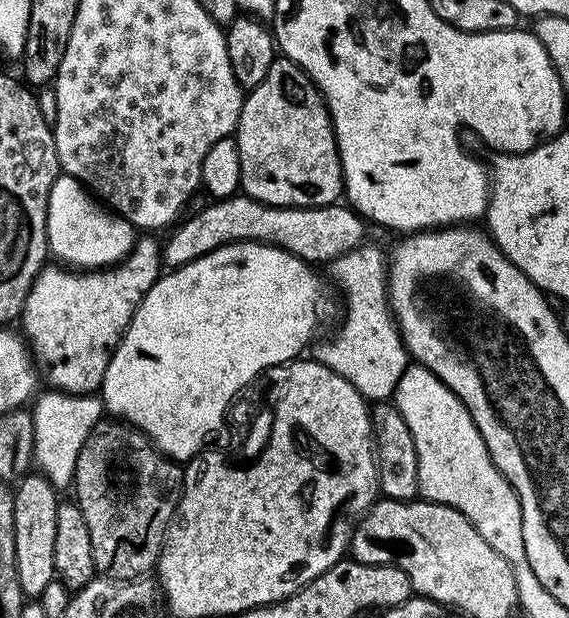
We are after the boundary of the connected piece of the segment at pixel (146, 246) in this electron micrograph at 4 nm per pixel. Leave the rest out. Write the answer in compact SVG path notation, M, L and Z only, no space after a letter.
M135 238L134 248L113 267L67 269L47 265L36 277L22 306L20 331L28 340L35 364L44 369L45 382L47 379L53 390L93 395L101 388L108 361L112 361L122 334L148 289L163 274L162 247L154 239L157 238Z

